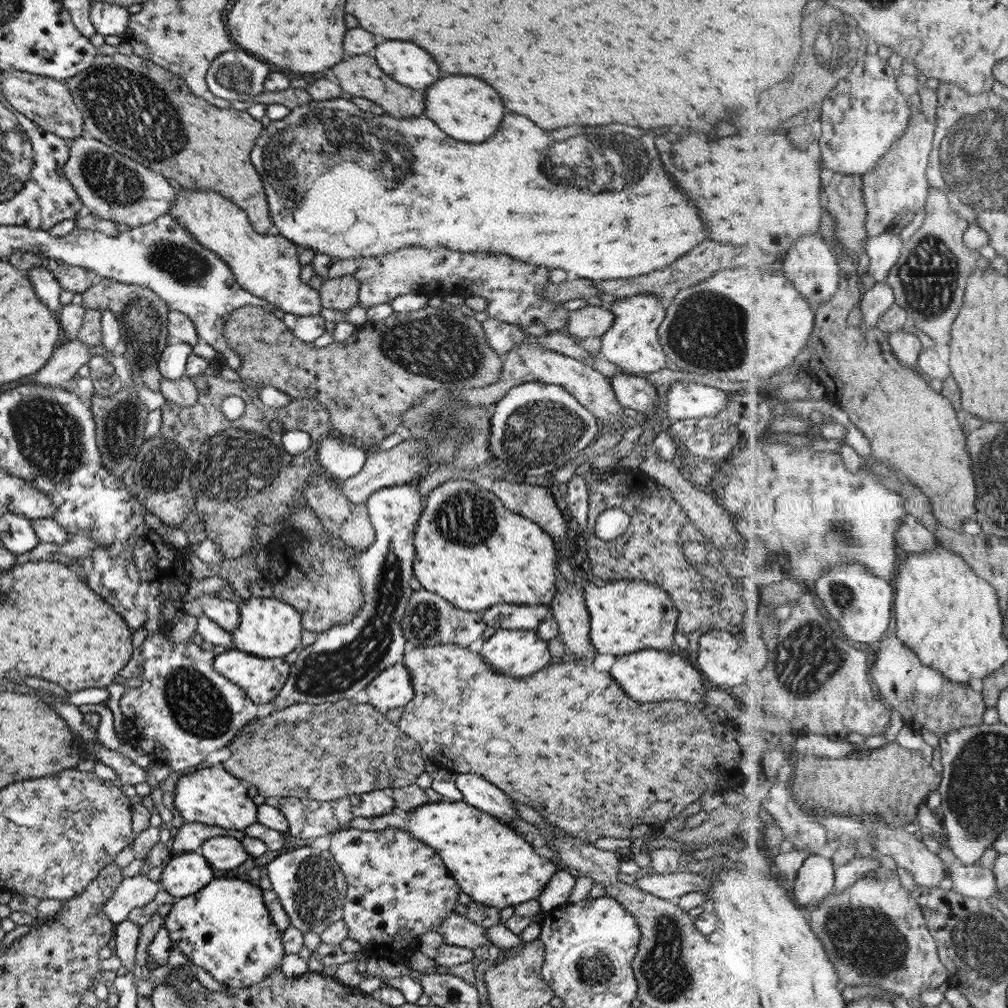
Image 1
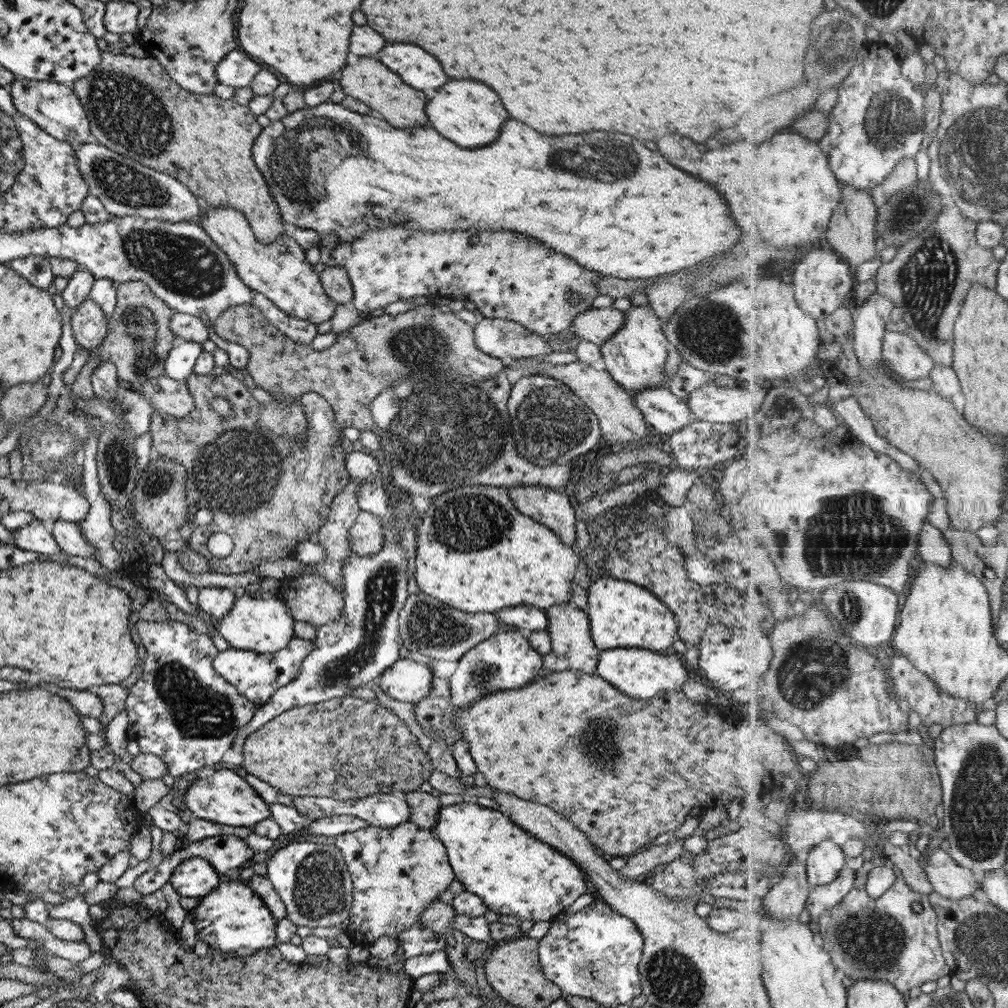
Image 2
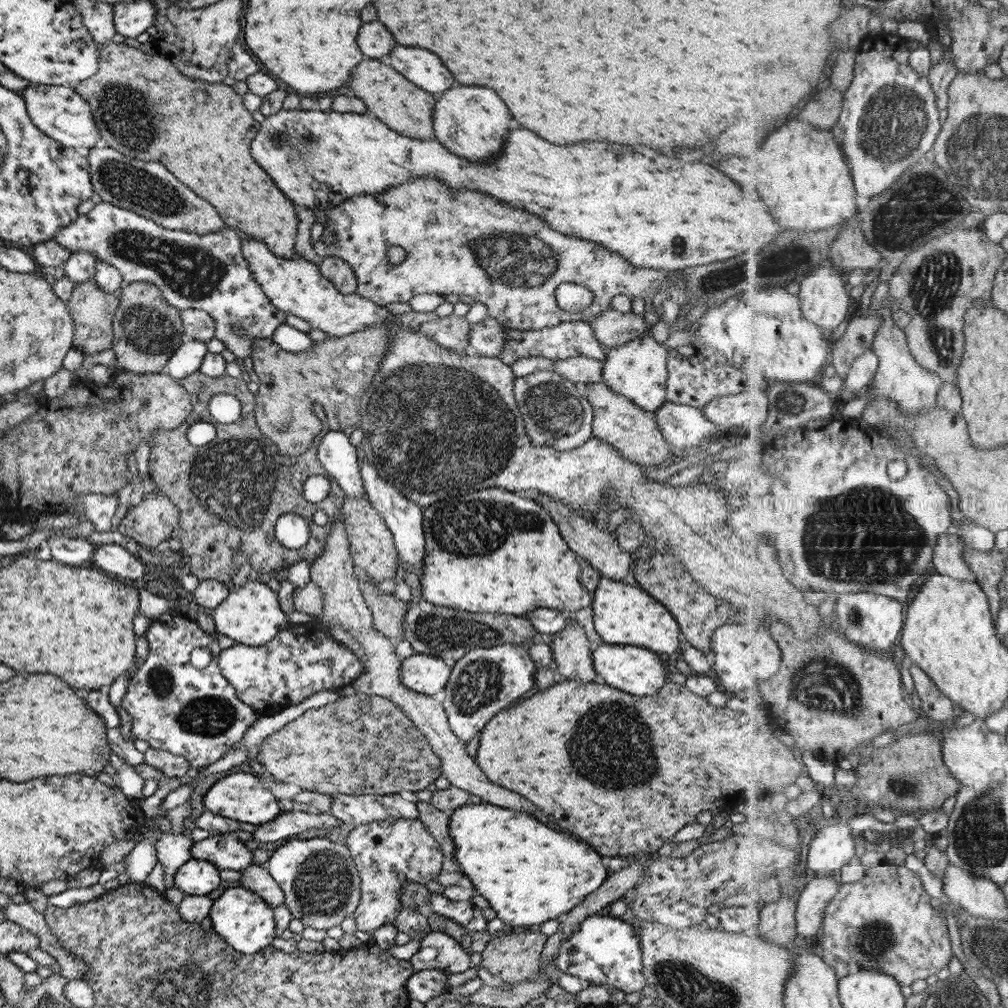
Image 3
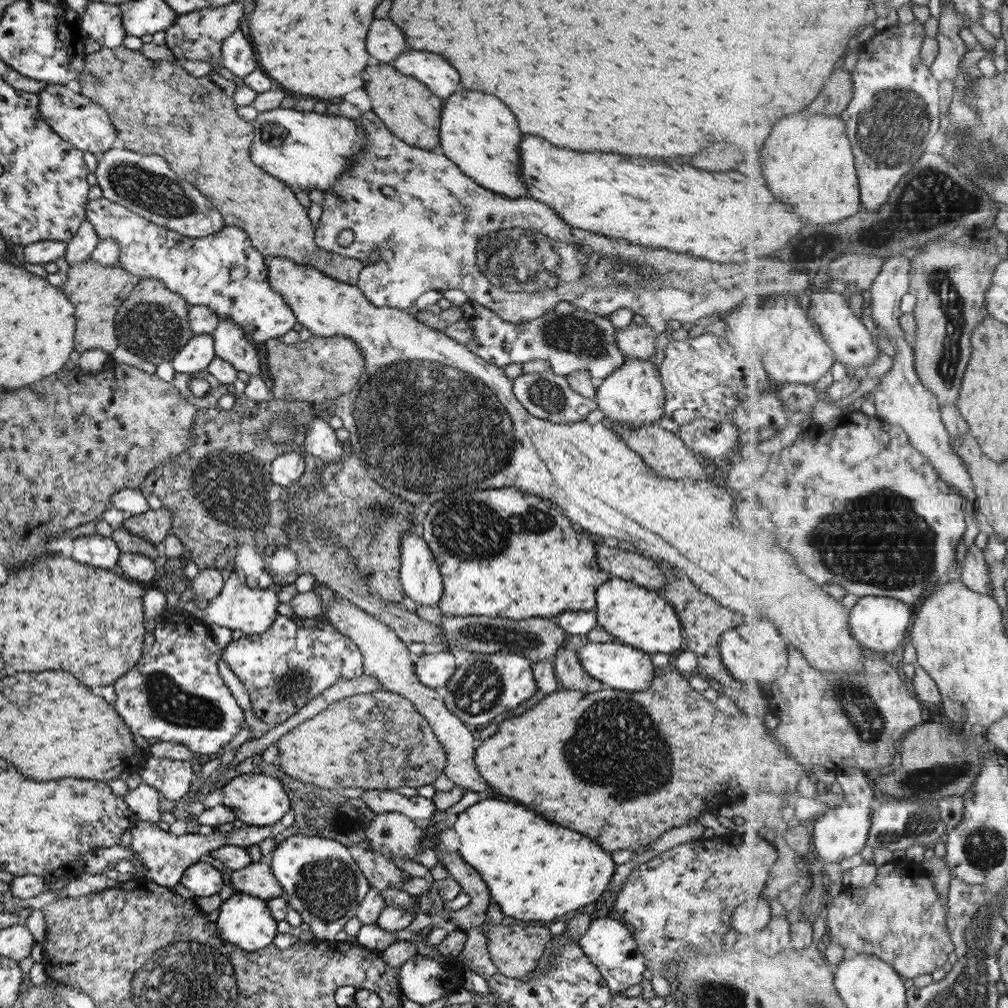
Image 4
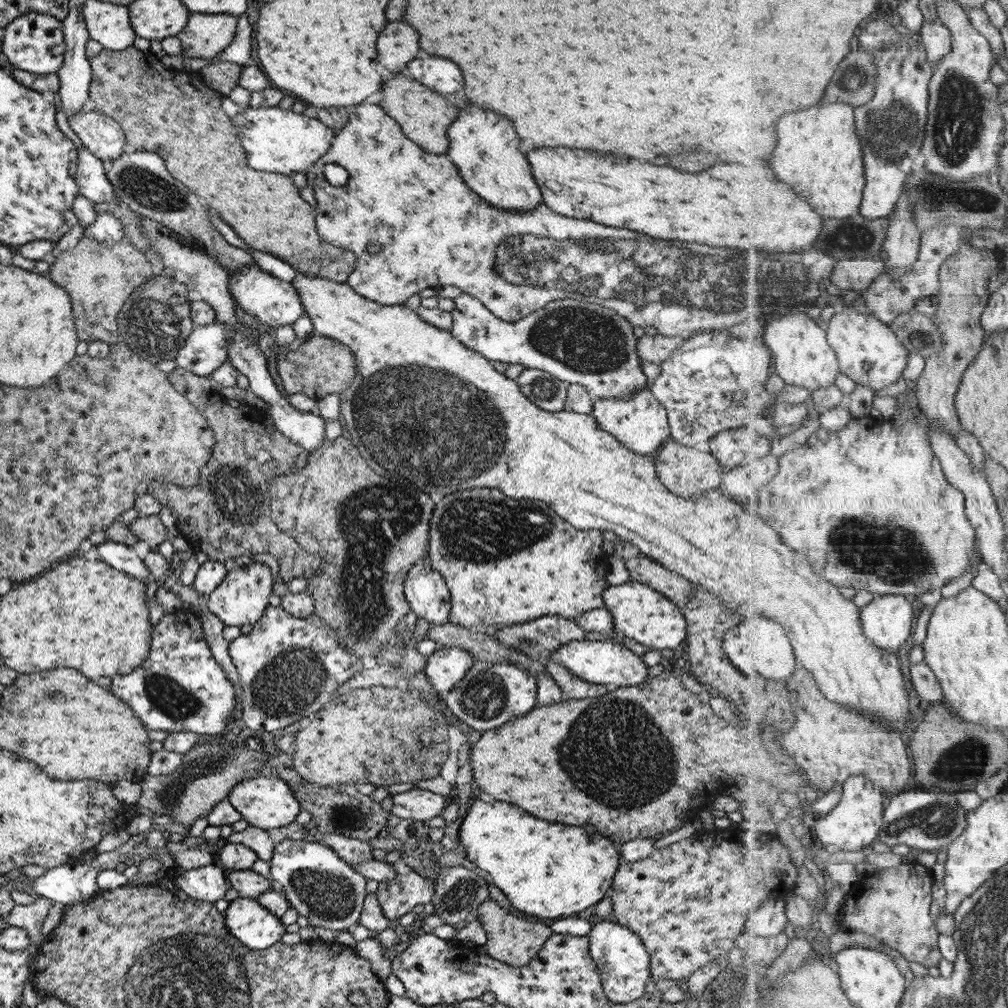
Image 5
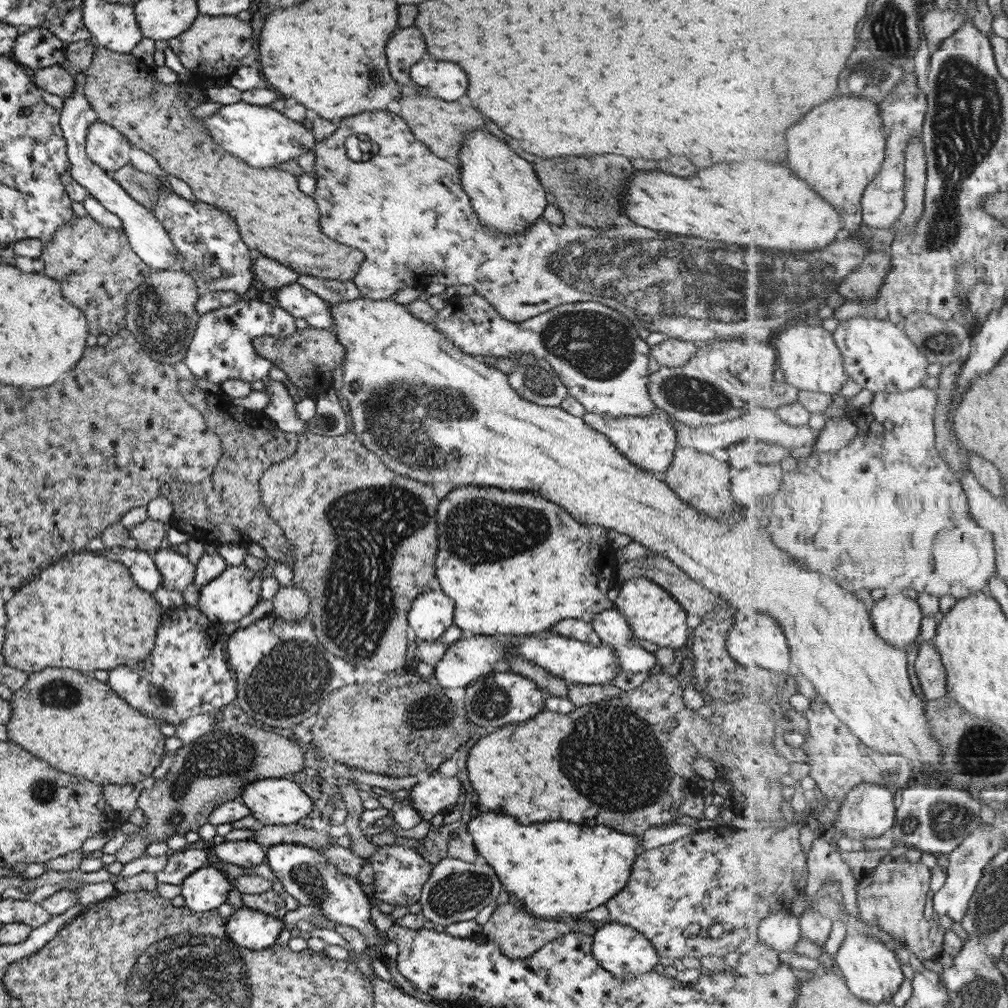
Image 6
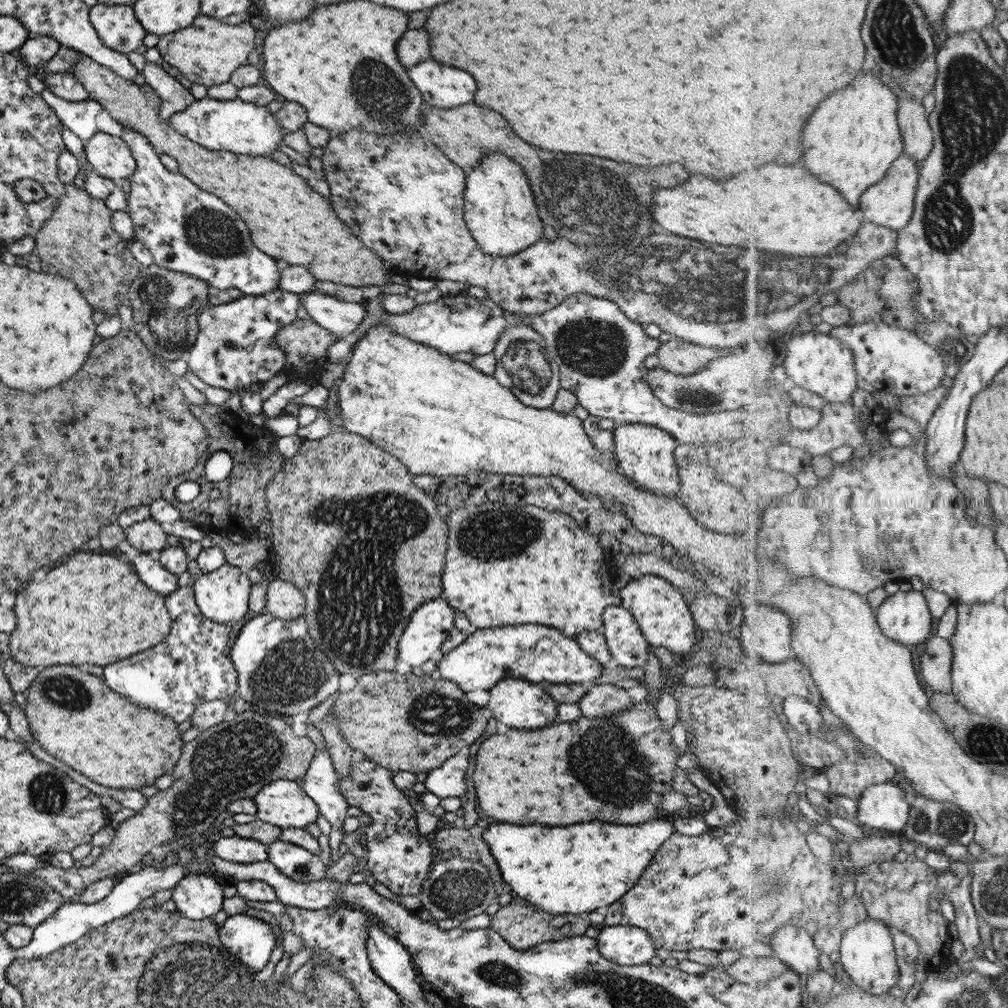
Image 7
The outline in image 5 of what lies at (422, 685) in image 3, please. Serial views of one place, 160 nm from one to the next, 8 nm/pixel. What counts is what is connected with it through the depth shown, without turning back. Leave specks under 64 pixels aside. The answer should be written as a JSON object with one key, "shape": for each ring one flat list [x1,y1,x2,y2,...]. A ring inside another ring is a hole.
{"shape":[[437,647,426,657,423,674,440,696,468,671,475,658,457,647]]}

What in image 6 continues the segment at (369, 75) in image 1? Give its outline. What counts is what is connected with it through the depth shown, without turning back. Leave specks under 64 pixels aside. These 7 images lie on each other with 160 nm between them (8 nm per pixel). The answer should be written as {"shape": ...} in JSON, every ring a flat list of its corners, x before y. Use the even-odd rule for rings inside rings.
{"shape":[[417,92,411,96,400,96,396,101,399,104,399,116,407,123,413,136,441,159,456,157,462,136,475,128,483,128,481,114,475,108,461,106,457,102,439,100,425,93,418,95]]}

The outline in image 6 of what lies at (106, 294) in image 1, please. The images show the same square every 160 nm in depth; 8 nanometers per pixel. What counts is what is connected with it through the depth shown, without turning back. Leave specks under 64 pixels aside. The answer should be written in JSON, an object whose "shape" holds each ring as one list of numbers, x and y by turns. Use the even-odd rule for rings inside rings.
{"shape":[[152,270,127,295,124,329,135,337,151,360,173,365,182,360,195,332,199,316,194,304,201,292,199,281,183,270]]}

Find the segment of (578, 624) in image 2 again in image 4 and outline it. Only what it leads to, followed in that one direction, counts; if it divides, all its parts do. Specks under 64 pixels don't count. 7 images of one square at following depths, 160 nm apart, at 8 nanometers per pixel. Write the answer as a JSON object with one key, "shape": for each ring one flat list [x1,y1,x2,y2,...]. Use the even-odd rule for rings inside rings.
{"shape":[[567,642,566,647,556,650,556,654,551,661,554,676,559,678,563,689,588,693,605,688,602,682,595,680,583,670,576,648,569,642]]}

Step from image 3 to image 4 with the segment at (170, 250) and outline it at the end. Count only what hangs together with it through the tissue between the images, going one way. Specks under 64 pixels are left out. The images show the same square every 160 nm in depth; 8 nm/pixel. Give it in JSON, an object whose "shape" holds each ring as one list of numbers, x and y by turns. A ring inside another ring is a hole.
{"shape":[[103,198,88,201,84,218,91,224,97,239,111,239,118,244,118,265,139,279,157,279,165,288,178,294,189,306,202,304,209,307,218,320,234,322,251,342,259,343,291,331,296,318,291,309,280,298,279,293,270,287,264,257,251,245,245,232,237,227,224,226,214,235,187,237,171,229,157,226,142,216]]}

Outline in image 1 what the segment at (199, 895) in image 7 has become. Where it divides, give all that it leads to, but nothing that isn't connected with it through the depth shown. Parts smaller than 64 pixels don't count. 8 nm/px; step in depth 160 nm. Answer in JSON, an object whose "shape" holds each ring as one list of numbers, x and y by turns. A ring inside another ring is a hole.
{"shape":[[196,851,173,855,164,861,160,873,163,890,175,900,189,896,214,878,212,867]]}

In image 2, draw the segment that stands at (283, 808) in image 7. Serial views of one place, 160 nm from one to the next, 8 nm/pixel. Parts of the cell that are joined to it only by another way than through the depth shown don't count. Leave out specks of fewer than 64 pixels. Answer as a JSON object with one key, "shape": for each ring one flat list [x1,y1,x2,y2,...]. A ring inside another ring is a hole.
{"shape":[[219,768,210,775,192,780,183,795,184,805,194,818,202,818,209,822,225,826,252,827,270,816,268,804,265,803,243,777,234,770]]}

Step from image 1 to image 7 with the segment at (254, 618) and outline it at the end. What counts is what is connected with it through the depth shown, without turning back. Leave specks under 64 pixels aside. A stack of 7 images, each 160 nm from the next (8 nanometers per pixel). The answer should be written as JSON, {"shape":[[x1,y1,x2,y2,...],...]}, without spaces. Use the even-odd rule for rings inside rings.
{"shape":[[223,563,213,572,202,573,194,580,192,588,193,598,199,612,211,622,228,624,241,620,249,611,247,609,247,596,252,583,249,582,247,573,231,564]]}

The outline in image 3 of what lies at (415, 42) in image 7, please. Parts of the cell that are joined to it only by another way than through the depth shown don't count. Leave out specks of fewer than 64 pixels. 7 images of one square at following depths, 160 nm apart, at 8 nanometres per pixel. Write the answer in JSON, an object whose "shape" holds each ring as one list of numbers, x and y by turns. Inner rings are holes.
{"shape":[[369,22,363,24,357,32,357,48,361,54,367,58,381,58,393,48,393,38,391,34,379,24,379,22]]}

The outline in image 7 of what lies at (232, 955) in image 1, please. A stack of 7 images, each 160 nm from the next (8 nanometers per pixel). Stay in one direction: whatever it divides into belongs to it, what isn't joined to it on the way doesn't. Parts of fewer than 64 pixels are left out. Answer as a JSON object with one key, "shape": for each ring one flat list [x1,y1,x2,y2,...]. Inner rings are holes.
{"shape":[[238,913,227,917,219,926,219,944,250,971,258,972,268,963,276,946,276,936,271,930,263,920]]}

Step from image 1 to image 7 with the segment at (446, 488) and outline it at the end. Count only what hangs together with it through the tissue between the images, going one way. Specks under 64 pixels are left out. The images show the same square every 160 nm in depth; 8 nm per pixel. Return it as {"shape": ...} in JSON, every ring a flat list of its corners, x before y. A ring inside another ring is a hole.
{"shape":[[483,502,477,506,461,504,461,508,455,508,444,520,447,527,447,546,441,576,443,599,453,610,462,612,473,629,510,627,513,624,541,624,573,638,581,631,601,630,603,609,612,604,620,604,620,598,614,597,609,590,614,582,614,578,611,577,612,562,605,557,597,535,585,532,573,519,561,512,547,512,547,510,535,508,535,506,509,506,509,504,501,504,501,502]]}

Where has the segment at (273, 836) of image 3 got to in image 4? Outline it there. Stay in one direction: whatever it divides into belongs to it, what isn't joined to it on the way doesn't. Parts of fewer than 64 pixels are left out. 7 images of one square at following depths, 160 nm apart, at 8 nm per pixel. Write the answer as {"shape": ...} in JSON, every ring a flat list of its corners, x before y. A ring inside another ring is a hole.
{"shape":[[135,820,134,824,129,828,131,842,128,846,134,852,134,855,138,856,143,862,146,867,145,876,150,881,153,881,156,885,172,889,173,886,177,886,180,883,182,872,194,862,202,860,210,850,215,850,217,847,225,845,245,848,252,844,259,844,261,840,272,835,280,828,279,824,262,827,244,825,238,829,233,828,229,832,217,831,208,835,198,835,197,833,175,835,159,829,157,825,152,825,150,822]]}

